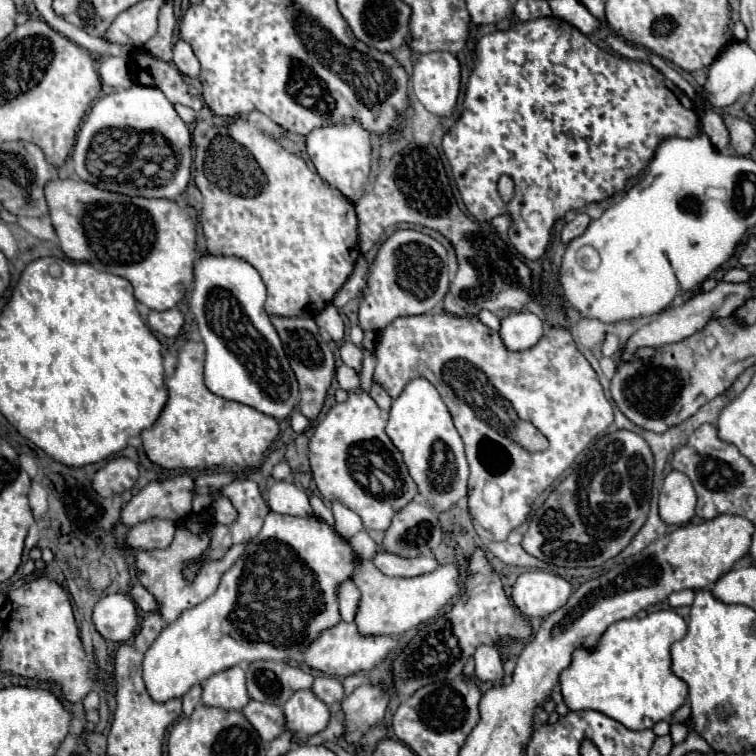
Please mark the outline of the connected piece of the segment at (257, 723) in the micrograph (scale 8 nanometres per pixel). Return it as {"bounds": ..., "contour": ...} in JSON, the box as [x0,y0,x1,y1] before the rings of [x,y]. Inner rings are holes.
{"bounds":[241,700,285,742],"contour":[[[249,700],[249,704],[241,712],[253,724],[253,728],[257,730],[257,734],[261,736],[263,742],[271,742],[281,732],[285,732],[285,718],[283,718],[283,712],[279,706]]]}

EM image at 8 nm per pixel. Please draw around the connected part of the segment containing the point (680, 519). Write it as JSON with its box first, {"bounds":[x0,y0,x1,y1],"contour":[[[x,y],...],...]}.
{"bounds":[659,470,695,526],"contour":[[[671,470],[659,494],[659,518],[669,526],[687,524],[695,516],[695,490],[691,480],[677,470]]]}

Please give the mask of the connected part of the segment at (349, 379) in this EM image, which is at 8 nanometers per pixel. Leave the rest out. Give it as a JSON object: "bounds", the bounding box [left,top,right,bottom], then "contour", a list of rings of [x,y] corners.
{"bounds":[335,366,361,392],"contour":[[[339,366],[335,378],[337,378],[339,386],[347,392],[359,392],[361,390],[361,376],[357,370],[353,370],[349,366]]]}

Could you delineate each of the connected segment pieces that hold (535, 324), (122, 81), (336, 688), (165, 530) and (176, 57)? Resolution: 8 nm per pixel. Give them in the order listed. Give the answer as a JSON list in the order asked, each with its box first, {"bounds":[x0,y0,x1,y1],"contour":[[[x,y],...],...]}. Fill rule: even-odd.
[{"bounds":[499,312,543,350],"contour":[[[511,312],[501,318],[499,334],[507,350],[529,350],[539,342],[543,334],[543,322],[531,312]]]},{"bounds":[99,56,133,88],"contour":[[[109,56],[103,60],[101,68],[99,68],[99,74],[101,74],[101,80],[113,88],[129,88],[133,86],[133,78],[129,74],[129,62],[125,58],[115,58],[115,56]]]},{"bounds":[313,676,343,706],"contour":[[[319,676],[313,682],[313,694],[317,694],[317,698],[321,698],[327,706],[341,702],[343,700],[343,686],[337,678],[329,678],[329,676]]]},{"bounds":[125,520,177,550],"contour":[[[147,520],[137,526],[133,526],[127,534],[125,546],[131,550],[155,550],[155,548],[167,548],[173,542],[177,526],[171,520]]]},{"bounds":[173,40,199,76],"contour":[[[177,40],[173,48],[173,62],[185,76],[199,76],[199,62],[191,50],[191,46],[183,40]]]}]

